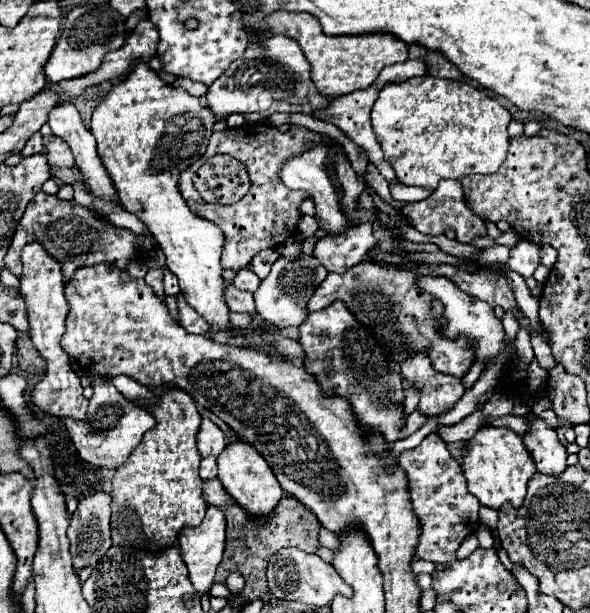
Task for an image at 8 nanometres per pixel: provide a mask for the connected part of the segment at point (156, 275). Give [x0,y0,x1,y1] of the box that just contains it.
[145,267,165,299]

